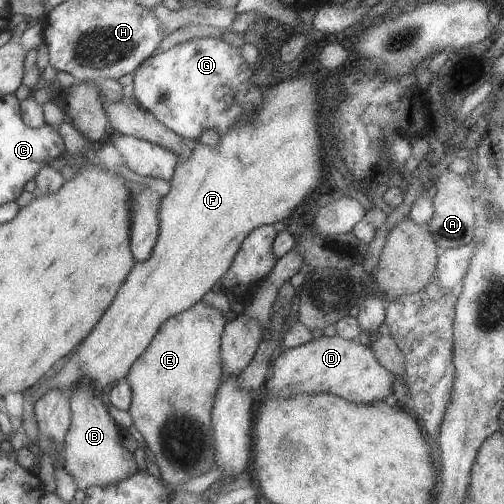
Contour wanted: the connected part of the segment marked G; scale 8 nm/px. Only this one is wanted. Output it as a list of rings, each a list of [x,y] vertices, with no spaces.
[[[207,36],[191,38],[163,52],[156,51],[135,68],[128,93],[135,97],[135,102],[143,110],[150,112],[167,130],[178,134],[189,146],[197,143],[201,130],[211,129],[218,135],[225,134],[231,126],[237,124],[239,118],[243,118],[243,114],[249,118],[251,112],[257,112],[259,98],[263,98],[266,87],[252,82],[254,71],[243,62],[239,49],[223,42],[221,38]]]

